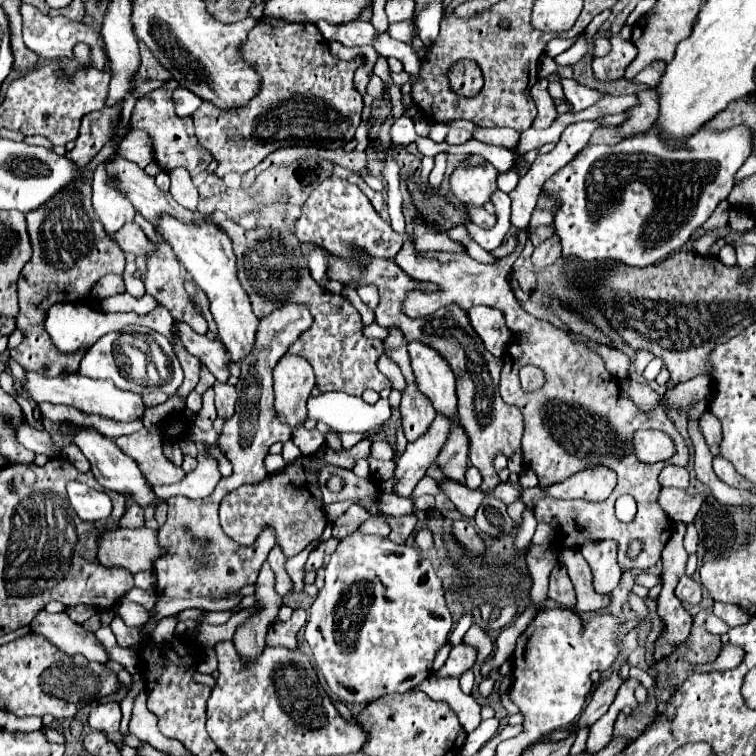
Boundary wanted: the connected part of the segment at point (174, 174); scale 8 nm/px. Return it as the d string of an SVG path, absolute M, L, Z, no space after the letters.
M176 167L170 171L170 179L172 179L172 185L170 185L170 193L172 197L186 209L190 211L196 211L196 205L198 205L198 191L188 175L188 171L184 167Z

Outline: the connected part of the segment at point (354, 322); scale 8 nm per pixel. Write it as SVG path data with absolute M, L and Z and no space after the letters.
M226 219L220 227L228 233L234 243L234 253L238 257L238 279L252 301L252 311L256 317L268 315L274 305L284 303L284 297L304 299L310 305L314 323L312 327L300 335L300 339L288 349L290 353L302 355L310 361L316 375L316 387L324 391L344 391L348 395L362 395L364 389L382 391L392 387L390 379L380 373L378 357L384 351L380 339L366 339L362 335L360 313L354 305L342 295L334 295L320 287L308 271L308 265L300 253L300 241L290 233L276 231L246 231L234 221Z

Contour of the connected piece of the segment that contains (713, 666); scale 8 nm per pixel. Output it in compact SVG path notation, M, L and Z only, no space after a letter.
M724 645L718 659L714 663L708 663L708 665L700 665L696 667L696 671L724 671L724 669L734 669L740 665L744 657L744 651L736 645Z

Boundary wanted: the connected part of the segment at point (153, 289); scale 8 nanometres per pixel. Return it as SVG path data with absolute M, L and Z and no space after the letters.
M136 213L136 219L134 219L134 221L144 229L144 233L146 233L152 241L158 243L158 255L148 259L148 275L146 275L146 279L144 279L146 291L158 301L158 305L162 305L164 309L168 309L170 315L172 315L176 321L184 321L184 323L188 323L196 333L204 335L204 333L208 332L207 322L204 321L204 317L202 317L200 313L194 311L194 305L192 305L192 301L188 299L188 295L186 295L186 291L184 291L184 279L182 279L182 275L180 275L180 263L176 261L172 249L156 235L154 225L152 225L150 221L146 221L144 217L140 217L140 213Z

